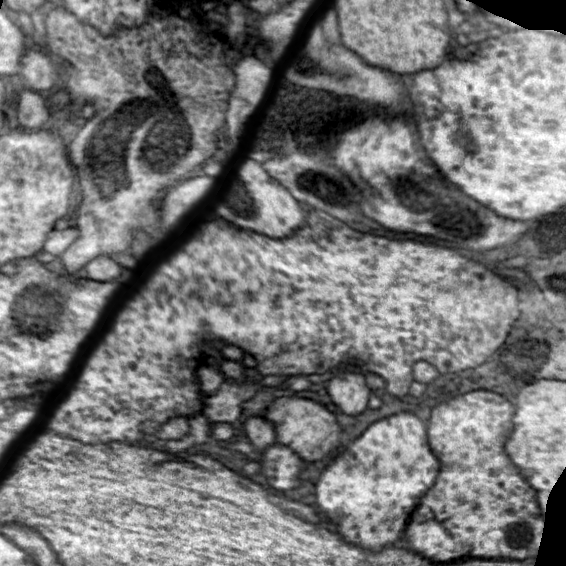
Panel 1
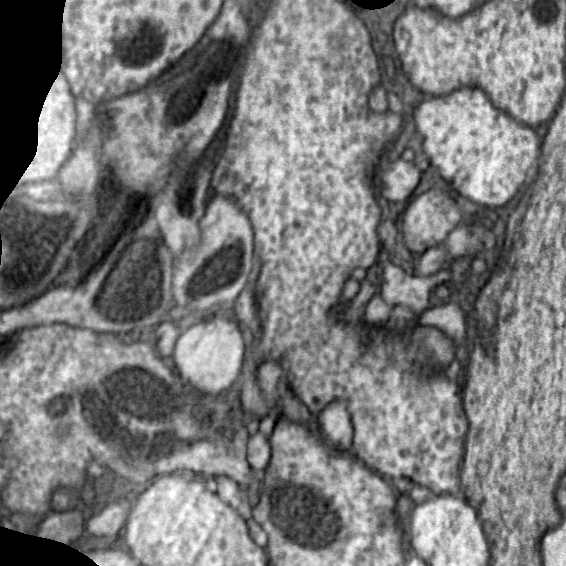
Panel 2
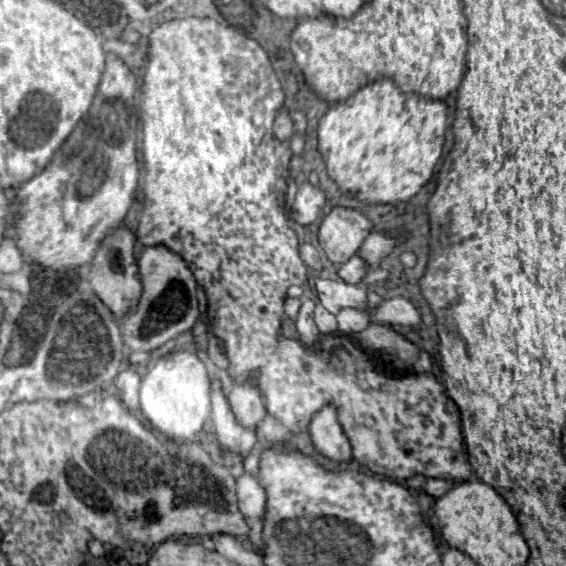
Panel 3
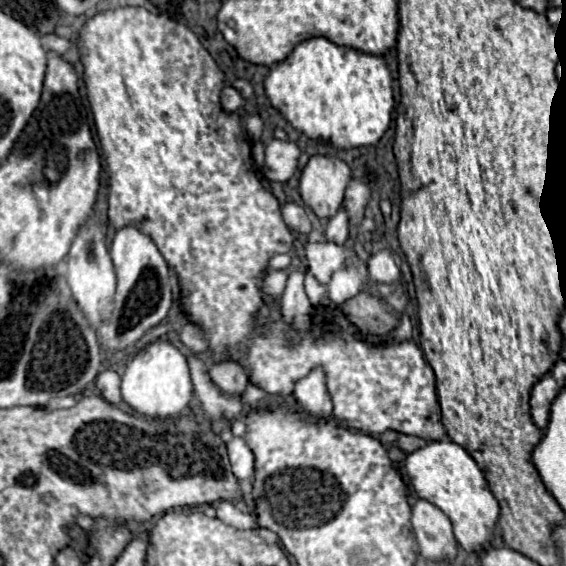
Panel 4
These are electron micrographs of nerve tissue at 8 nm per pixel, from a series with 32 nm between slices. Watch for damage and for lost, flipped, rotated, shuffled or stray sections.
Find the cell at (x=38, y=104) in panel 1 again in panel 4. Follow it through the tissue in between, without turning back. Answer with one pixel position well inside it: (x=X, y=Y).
(x=132, y=565)

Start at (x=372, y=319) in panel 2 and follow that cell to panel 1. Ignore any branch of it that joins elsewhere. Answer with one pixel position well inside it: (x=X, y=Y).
(x=211, y=381)

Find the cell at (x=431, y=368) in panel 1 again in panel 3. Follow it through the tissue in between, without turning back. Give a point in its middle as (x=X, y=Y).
(x=283, y=125)

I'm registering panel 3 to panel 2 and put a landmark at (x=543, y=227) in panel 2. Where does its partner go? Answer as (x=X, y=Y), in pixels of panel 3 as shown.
(x=470, y=196)

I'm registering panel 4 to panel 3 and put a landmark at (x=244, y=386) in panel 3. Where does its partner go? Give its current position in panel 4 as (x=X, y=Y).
(x=224, y=365)

